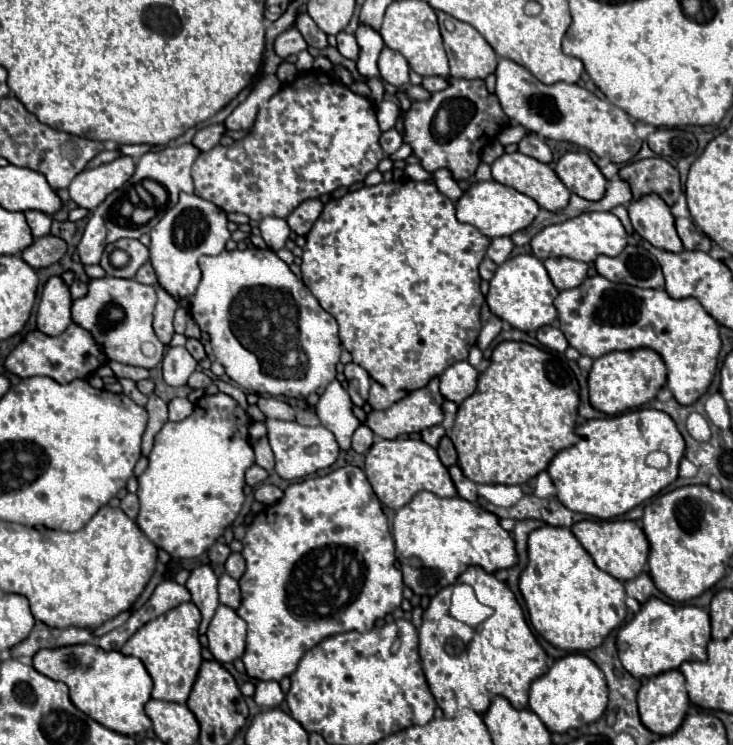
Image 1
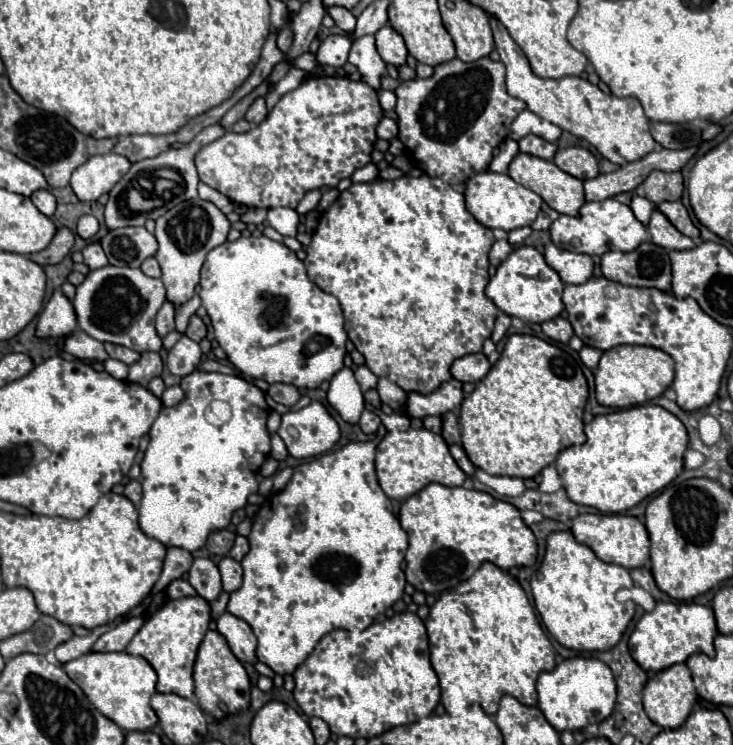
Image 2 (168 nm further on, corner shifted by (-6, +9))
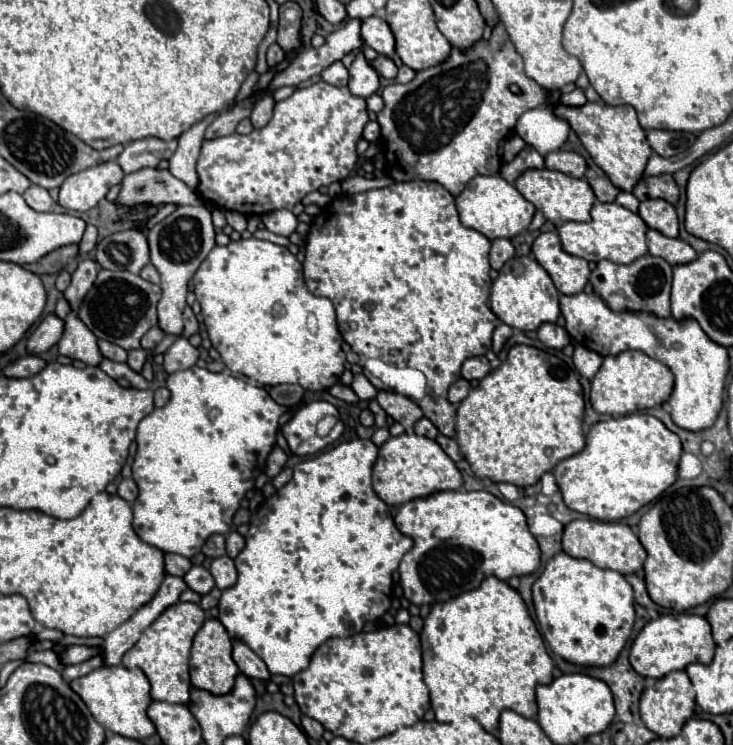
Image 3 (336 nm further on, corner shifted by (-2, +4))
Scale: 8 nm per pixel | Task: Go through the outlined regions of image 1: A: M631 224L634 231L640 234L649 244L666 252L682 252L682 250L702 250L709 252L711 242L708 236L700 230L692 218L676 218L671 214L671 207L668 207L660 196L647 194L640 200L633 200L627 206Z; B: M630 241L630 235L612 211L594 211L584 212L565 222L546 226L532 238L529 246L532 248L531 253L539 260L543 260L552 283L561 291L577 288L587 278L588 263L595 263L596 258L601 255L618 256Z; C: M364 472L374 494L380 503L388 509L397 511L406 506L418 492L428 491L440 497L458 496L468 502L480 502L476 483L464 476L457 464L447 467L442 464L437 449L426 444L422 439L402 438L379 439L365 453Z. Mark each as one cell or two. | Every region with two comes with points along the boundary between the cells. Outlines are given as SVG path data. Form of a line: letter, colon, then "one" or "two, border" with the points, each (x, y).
A: two, border (675, 219), (675, 231), (685, 248)
B: two, border (543, 260), (546, 257), (564, 256), (587, 263)
C: two, border (448, 467), (448, 473), (457, 495)

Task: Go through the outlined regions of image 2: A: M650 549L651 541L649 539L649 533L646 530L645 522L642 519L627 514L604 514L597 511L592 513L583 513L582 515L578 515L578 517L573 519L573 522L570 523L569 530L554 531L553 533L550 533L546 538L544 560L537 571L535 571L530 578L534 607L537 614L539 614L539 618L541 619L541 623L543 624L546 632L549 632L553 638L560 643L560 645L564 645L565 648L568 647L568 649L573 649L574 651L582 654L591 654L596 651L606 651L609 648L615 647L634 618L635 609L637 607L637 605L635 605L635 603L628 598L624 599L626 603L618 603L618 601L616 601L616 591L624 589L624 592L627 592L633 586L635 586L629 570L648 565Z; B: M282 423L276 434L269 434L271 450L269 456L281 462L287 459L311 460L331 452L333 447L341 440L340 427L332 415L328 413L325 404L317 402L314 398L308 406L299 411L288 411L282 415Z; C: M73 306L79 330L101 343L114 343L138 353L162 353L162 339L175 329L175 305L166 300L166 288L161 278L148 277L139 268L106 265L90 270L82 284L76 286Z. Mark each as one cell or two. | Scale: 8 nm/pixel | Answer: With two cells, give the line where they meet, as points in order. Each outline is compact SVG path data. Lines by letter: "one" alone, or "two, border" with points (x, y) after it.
A: two, border (570, 529), (573, 536), (580, 543), (585, 544), (601, 560), (620, 564), (628, 570)
B: two, border (277, 433), (284, 443), (290, 458)
C: two, border (166, 300), (159, 307), (154, 318), (155, 330), (162, 337)

